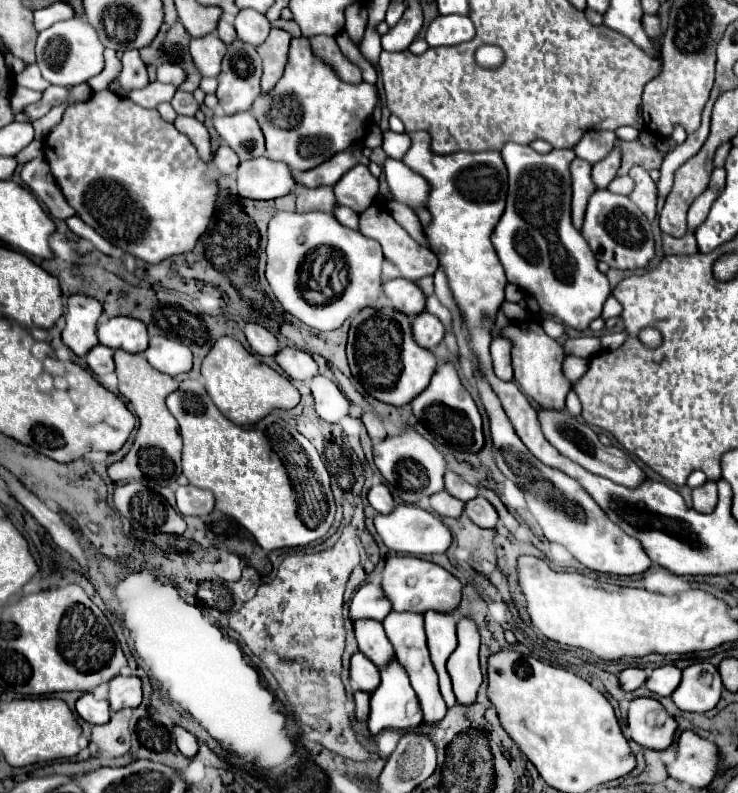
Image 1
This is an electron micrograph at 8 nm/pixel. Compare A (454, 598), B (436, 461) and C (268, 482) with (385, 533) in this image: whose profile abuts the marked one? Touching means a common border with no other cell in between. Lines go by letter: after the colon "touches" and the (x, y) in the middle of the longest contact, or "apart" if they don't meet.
A: touches (408, 554)
B: touches (408, 503)
C: apart

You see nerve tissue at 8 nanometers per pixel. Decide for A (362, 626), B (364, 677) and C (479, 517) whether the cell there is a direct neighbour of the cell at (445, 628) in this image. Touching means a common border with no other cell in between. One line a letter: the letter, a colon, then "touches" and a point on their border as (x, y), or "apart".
A: apart
B: apart
C: apart

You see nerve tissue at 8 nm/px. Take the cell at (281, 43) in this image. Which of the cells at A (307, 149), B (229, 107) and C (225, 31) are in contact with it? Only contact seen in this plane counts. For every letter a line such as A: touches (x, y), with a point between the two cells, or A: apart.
A: touches (283, 69)
B: touches (261, 67)
C: apart

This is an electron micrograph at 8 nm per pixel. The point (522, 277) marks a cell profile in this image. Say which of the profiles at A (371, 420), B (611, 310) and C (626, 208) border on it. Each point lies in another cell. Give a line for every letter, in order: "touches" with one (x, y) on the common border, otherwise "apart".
A: apart
B: touches (602, 305)
C: touches (588, 245)

